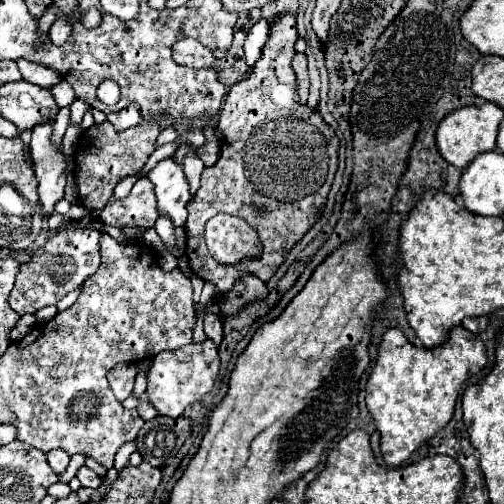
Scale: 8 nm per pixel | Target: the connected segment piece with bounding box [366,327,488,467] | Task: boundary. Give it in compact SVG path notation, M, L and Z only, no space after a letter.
M454 327L446 345L438 345L438 349L414 347L400 329L384 333L378 347L378 361L366 383L366 405L382 435L380 451L386 465L402 465L422 443L430 441L448 425L462 385L480 373L486 363L482 339L464 327Z

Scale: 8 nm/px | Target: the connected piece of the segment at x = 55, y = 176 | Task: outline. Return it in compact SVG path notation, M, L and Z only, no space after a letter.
M54 121L40 123L32 129L32 159L38 179L38 195L44 207L44 215L54 213L54 203L62 199L66 185L66 161L58 145L52 143Z

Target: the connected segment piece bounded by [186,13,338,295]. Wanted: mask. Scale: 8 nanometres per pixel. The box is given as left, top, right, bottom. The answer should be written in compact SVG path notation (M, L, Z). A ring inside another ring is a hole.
M282 13L274 19L270 29L270 41L262 49L262 57L256 61L252 75L230 87L226 103L220 111L218 127L224 133L220 157L216 165L206 167L200 177L200 189L188 203L188 221L186 221L186 257L190 259L192 273L204 281L212 281L218 287L218 295L230 291L236 277L242 271L258 275L262 281L268 281L278 265L284 261L284 255L294 247L296 241L318 221L320 209L326 203L336 167L338 167L338 137L330 125L324 123L320 113L310 109L308 105L298 105L296 99L296 77L290 67L294 57L296 43L296 19L292 13ZM256 207L266 207L266 215L256 215ZM216 213L232 213L244 217L260 237L262 254L254 259L244 260L235 265L219 265L214 261L204 243L204 225Z

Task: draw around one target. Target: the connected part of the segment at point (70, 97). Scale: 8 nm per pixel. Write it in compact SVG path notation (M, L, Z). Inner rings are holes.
M60 81L58 85L54 85L50 93L54 95L54 101L58 107L68 107L74 101L74 89L70 87L68 81Z

